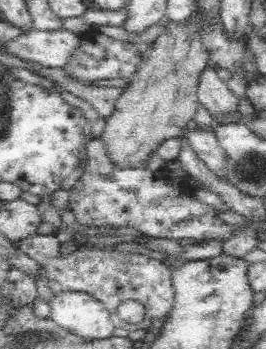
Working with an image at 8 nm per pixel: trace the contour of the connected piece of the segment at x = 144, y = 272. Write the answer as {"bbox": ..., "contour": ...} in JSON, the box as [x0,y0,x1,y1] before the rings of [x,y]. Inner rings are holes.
{"bbox":[17,233,174,332],"contour":[[[56,233],[50,236],[36,234],[26,240],[18,241],[17,245],[44,269],[48,280],[56,280],[62,290],[88,293],[99,300],[110,312],[111,322],[116,328],[124,328],[128,332],[144,330],[143,328],[151,327],[154,322],[171,312],[174,291],[170,278],[170,266],[166,262],[151,260],[142,254],[104,251],[98,247],[83,247],[64,255]],[[124,300],[137,300],[144,304],[146,316],[140,324],[127,324],[118,317],[118,306]]]}

